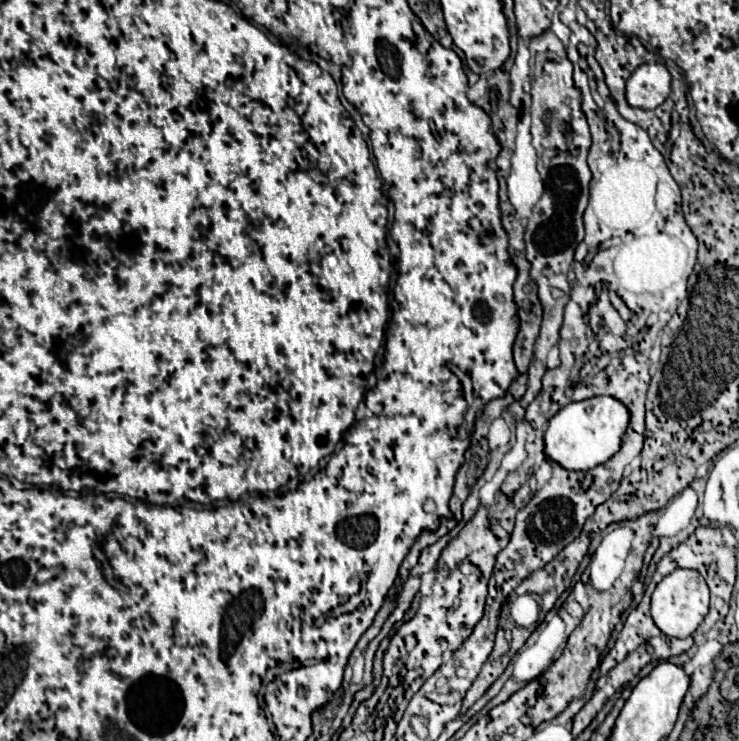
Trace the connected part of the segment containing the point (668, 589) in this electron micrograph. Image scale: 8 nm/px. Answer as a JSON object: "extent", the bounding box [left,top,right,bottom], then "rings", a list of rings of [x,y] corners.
{"extent":[652,570,708,638],"rings":[[[674,570],[668,574],[652,594],[652,618],[662,634],[672,638],[688,638],[708,614],[708,586],[694,570]]]}

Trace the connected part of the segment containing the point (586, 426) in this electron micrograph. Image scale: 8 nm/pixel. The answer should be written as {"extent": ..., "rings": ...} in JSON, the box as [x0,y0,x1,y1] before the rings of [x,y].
{"extent":[544,396,630,470],"rings":[[[594,396],[580,402],[570,402],[548,420],[548,428],[544,432],[546,458],[566,470],[592,470],[594,466],[608,462],[620,450],[628,422],[630,412],[612,396]]]}

